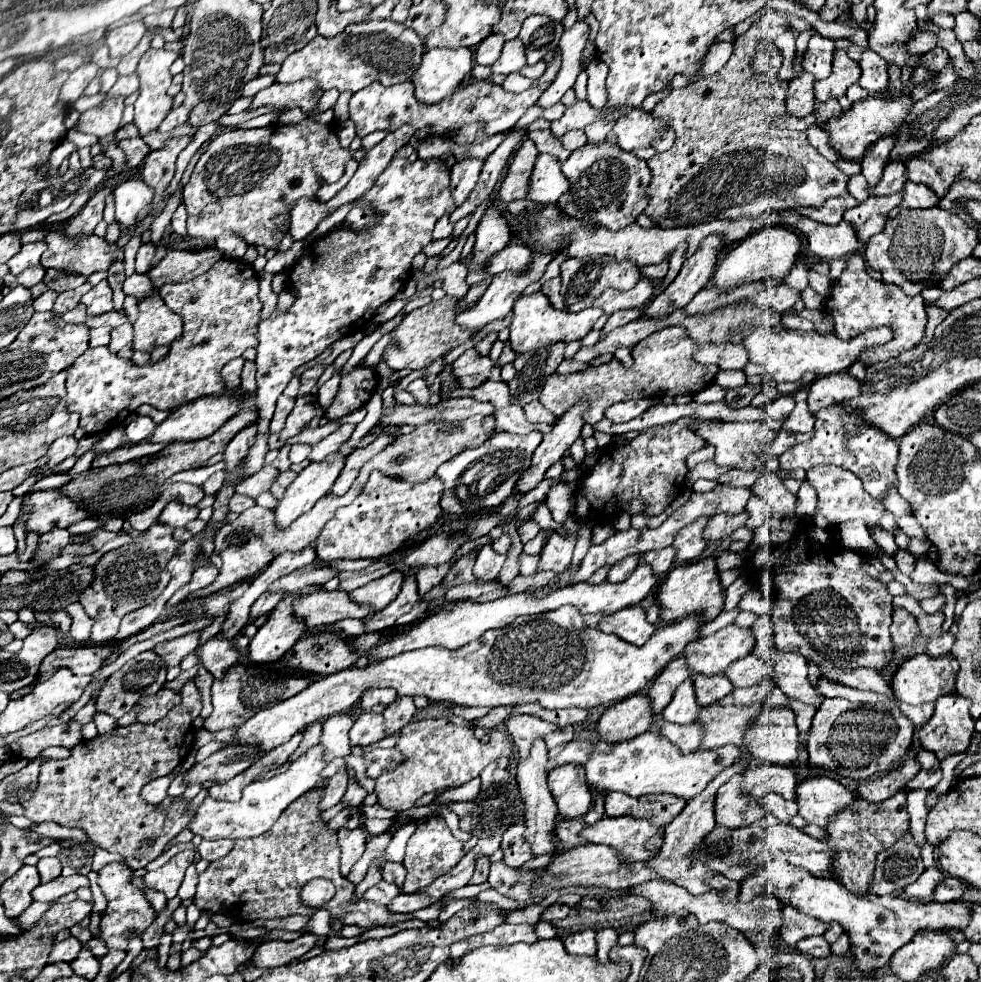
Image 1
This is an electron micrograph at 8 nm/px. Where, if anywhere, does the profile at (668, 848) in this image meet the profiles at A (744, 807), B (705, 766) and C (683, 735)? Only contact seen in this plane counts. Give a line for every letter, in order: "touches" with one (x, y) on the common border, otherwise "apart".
A: touches (716, 794)
B: touches (711, 779)
C: apart

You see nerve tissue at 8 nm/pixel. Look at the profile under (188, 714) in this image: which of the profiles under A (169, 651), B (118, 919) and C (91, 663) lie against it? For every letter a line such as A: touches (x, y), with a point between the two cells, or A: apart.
A: apart
B: touches (128, 867)
C: apart

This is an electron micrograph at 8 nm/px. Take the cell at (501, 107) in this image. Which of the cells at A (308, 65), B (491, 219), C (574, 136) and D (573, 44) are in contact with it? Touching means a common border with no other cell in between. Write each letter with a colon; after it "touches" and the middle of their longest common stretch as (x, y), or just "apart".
A: touches (382, 84)
B: apart
C: apart
D: touches (541, 93)

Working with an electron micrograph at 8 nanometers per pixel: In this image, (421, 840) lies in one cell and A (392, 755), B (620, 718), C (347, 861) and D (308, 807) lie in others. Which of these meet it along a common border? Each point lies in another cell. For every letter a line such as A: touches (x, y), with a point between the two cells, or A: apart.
A: apart
B: apart
C: apart
D: apart

